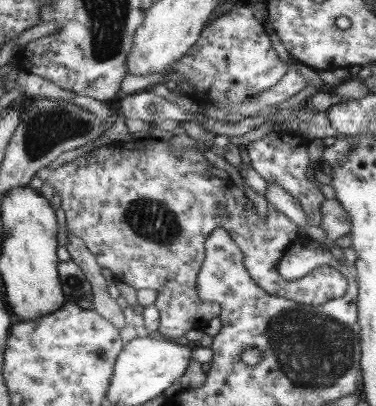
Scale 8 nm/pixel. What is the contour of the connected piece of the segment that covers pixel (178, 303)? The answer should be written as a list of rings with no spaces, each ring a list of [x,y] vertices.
[[[185,134],[183,137],[176,137],[172,148],[179,140],[184,140],[186,156],[182,158],[174,158],[170,152],[158,148],[156,152],[140,148],[134,154],[134,150],[124,148],[123,141],[114,141],[111,145],[106,144],[84,154],[82,158],[66,162],[59,168],[44,167],[35,174],[44,184],[50,184],[54,192],[60,194],[60,208],[64,210],[66,216],[67,230],[84,241],[86,248],[96,257],[97,263],[102,268],[109,268],[114,274],[114,279],[121,279],[136,291],[140,288],[150,288],[157,292],[158,302],[155,306],[160,313],[158,331],[164,334],[165,338],[172,337],[178,340],[181,336],[185,336],[188,330],[204,331],[208,322],[221,312],[220,303],[202,301],[198,289],[199,272],[206,257],[206,242],[216,229],[228,230],[232,238],[235,238],[240,250],[244,252],[244,262],[252,278],[268,294],[314,306],[344,296],[347,280],[336,268],[316,268],[314,276],[308,274],[298,280],[282,277],[279,273],[279,264],[291,243],[298,237],[296,224],[286,215],[275,212],[273,208],[270,208],[266,220],[260,220],[254,210],[254,204],[248,198],[244,198],[242,188],[228,184],[220,180],[220,177],[210,176],[212,173],[210,164],[202,154],[207,147]]]

